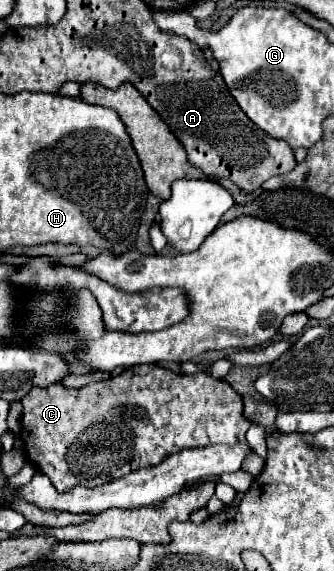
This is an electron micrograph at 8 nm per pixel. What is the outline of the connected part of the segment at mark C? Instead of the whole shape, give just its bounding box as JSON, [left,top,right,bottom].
[21,365,249,491]

